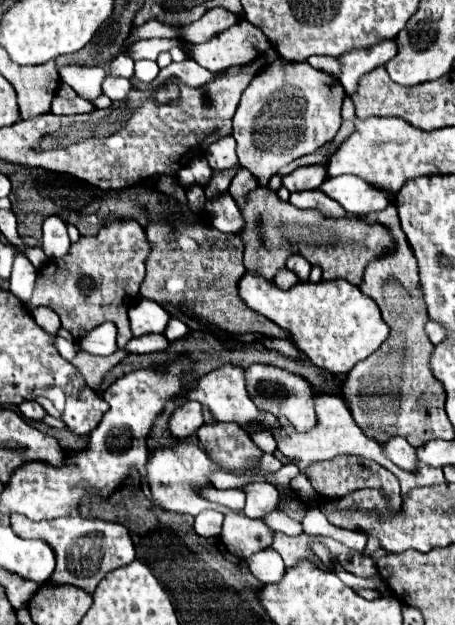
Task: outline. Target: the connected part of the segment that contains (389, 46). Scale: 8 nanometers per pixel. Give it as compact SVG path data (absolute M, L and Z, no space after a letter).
M384 40L370 48L354 48L354 52L344 52L342 56L338 56L338 62L340 62L338 80L342 82L346 94L352 94L356 90L362 74L386 64L388 60L394 58L396 52L398 52L396 42Z

